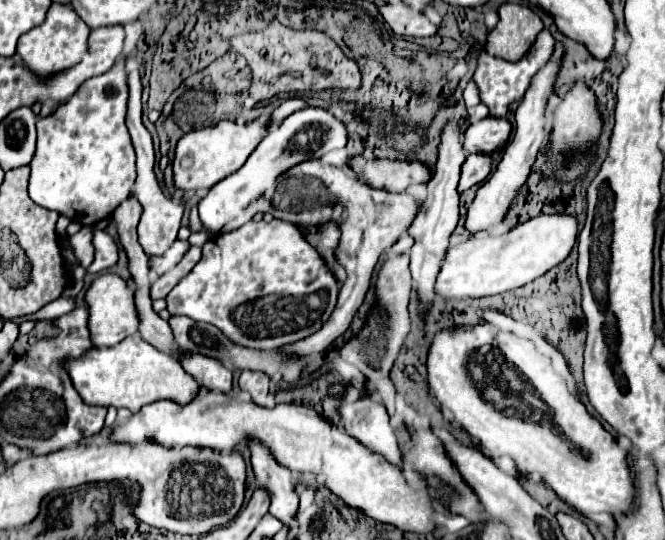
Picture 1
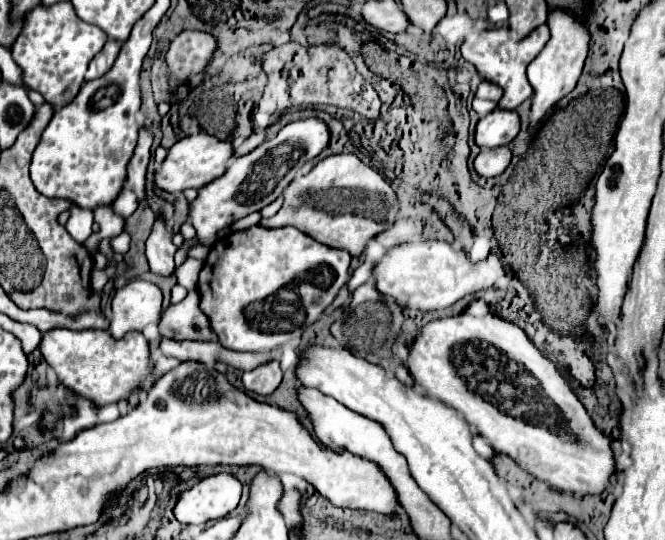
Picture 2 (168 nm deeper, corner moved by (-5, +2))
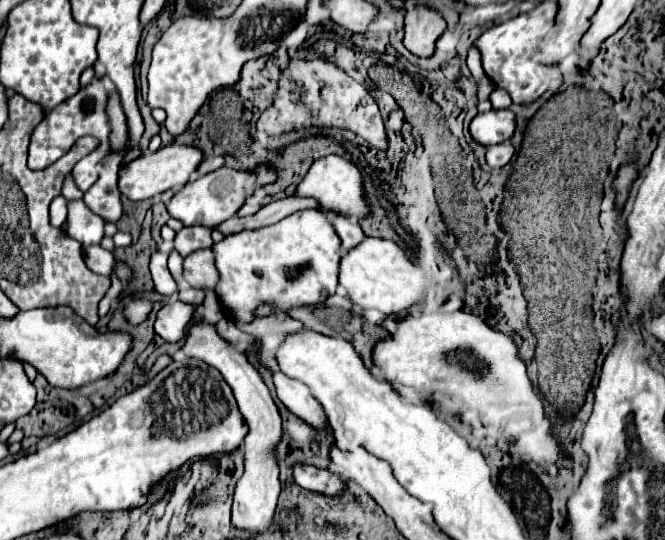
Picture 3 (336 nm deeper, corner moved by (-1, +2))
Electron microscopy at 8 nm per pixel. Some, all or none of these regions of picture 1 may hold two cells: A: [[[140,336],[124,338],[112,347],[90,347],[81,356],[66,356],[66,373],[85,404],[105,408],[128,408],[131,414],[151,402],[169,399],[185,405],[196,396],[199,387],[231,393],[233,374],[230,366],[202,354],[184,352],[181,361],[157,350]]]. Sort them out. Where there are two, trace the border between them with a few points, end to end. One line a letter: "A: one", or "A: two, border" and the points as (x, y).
A: two, border (181, 361), (180, 365), (199, 386)

